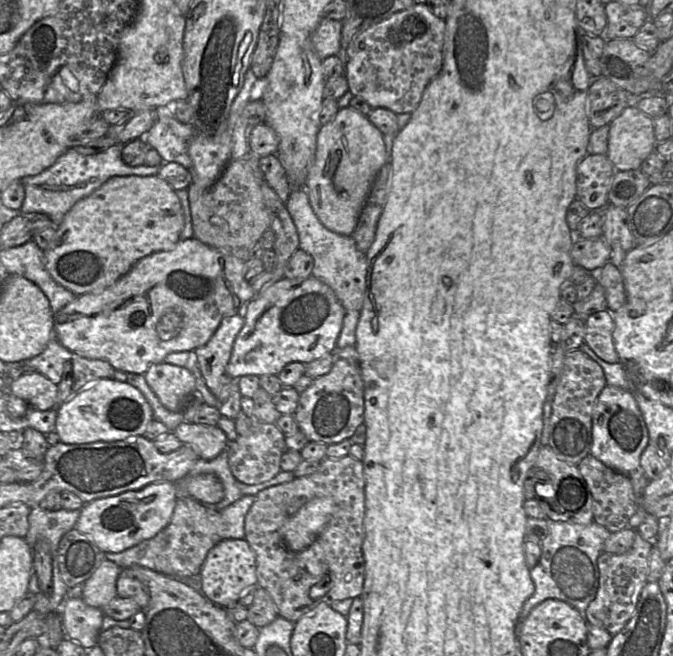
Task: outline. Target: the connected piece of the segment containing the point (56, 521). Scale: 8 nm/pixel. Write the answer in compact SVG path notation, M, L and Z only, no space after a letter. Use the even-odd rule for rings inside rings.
M40 505L33 507L28 516L29 529L24 539L31 548L36 540L47 540L53 561L57 558L57 548L62 535L75 528L79 515L80 510L50 511Z

